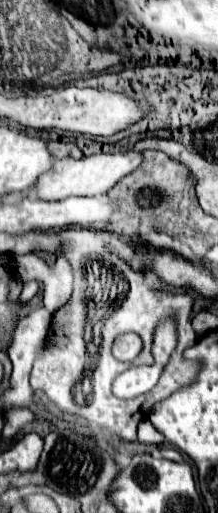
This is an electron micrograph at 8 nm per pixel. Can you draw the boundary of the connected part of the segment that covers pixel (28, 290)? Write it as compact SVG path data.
M27 281L27 283L23 283L23 291L21 291L19 301L21 301L21 303L31 301L31 299L37 295L37 291L39 291L39 283L37 283L37 281Z

